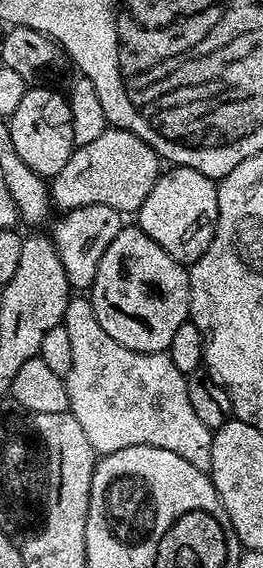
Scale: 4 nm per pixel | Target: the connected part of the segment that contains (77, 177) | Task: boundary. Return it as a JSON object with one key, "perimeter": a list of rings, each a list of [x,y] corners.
{"perimeter":[[[108,128],[96,140],[77,147],[74,155],[49,183],[50,201],[59,211],[85,206],[111,206],[123,215],[133,215],[144,204],[160,173],[156,151],[131,130]]]}

